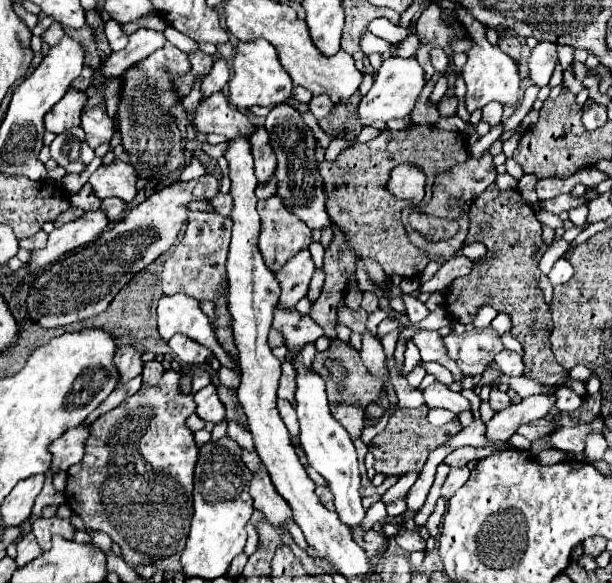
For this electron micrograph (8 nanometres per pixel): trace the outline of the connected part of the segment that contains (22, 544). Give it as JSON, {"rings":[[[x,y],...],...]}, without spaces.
{"rings":[[[28,532],[20,542],[18,542],[18,556],[16,556],[16,564],[24,566],[28,562],[32,562],[34,558],[38,558],[42,554],[42,548],[38,546],[36,538],[32,532]]]}

